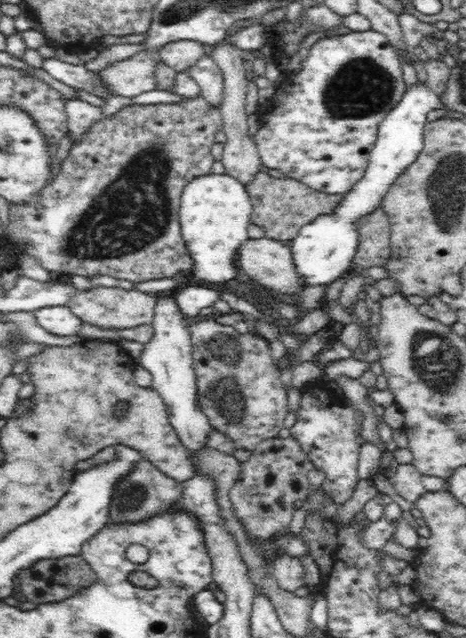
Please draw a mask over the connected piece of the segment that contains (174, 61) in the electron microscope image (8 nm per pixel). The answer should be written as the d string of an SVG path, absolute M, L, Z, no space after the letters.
M182 39L165 44L159 50L157 58L179 74L187 72L201 57L208 54L209 50L208 46L199 42Z

